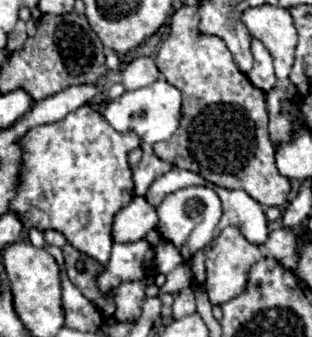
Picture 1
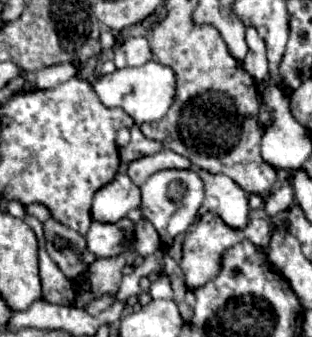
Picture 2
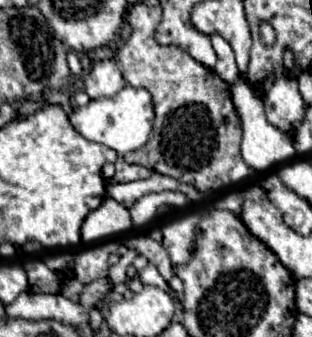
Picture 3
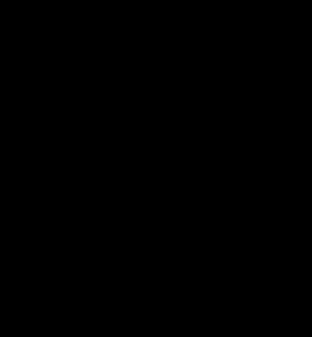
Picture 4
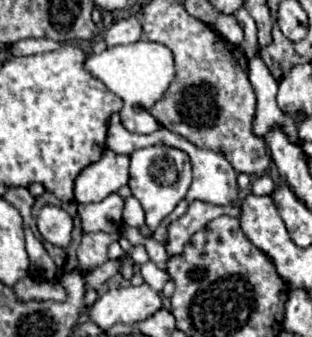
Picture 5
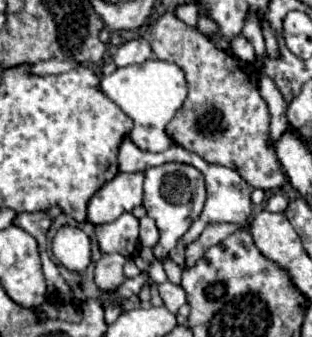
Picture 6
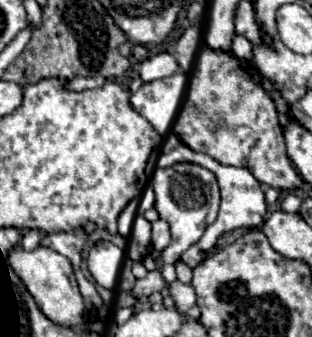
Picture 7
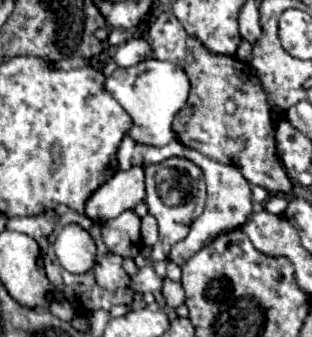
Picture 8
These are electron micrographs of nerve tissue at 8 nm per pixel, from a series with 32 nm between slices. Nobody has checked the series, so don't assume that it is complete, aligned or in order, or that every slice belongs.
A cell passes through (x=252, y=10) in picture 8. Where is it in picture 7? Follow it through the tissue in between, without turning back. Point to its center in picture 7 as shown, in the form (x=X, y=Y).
(x=246, y=25)

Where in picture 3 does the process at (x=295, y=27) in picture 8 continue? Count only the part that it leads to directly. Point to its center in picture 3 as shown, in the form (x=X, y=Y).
(x=267, y=31)

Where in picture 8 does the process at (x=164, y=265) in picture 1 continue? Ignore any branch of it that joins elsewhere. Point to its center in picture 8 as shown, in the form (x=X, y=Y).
(x=150, y=228)

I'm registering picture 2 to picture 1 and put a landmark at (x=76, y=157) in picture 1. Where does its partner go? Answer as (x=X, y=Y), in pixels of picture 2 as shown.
(x=63, y=131)

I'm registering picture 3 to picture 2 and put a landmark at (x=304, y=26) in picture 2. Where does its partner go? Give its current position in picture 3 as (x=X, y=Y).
(x=267, y=23)

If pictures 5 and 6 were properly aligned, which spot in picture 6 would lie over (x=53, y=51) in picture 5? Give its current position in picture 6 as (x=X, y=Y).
(x=63, y=74)

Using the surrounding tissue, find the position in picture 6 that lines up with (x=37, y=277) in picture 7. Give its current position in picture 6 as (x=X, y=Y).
(x=4, y=258)

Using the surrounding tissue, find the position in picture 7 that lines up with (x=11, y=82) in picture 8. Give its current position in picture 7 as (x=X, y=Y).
(x=36, y=101)

